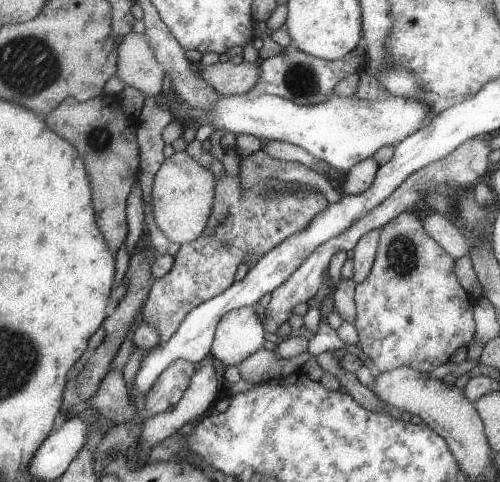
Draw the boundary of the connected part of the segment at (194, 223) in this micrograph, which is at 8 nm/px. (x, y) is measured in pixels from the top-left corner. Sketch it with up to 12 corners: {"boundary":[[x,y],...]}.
{"boundary":[[175,152],[153,180],[155,225],[182,245],[205,231],[215,175]]}

